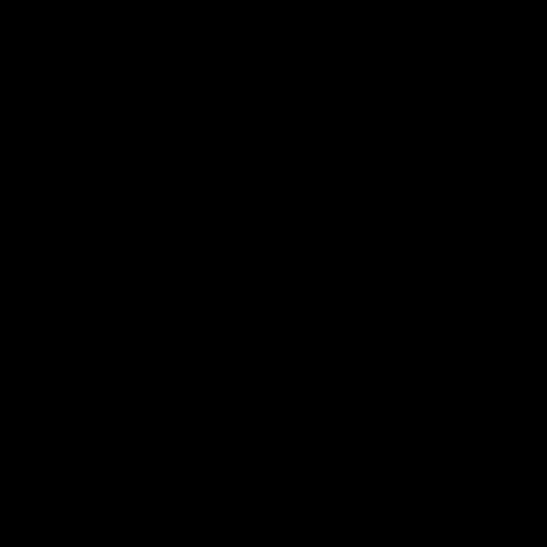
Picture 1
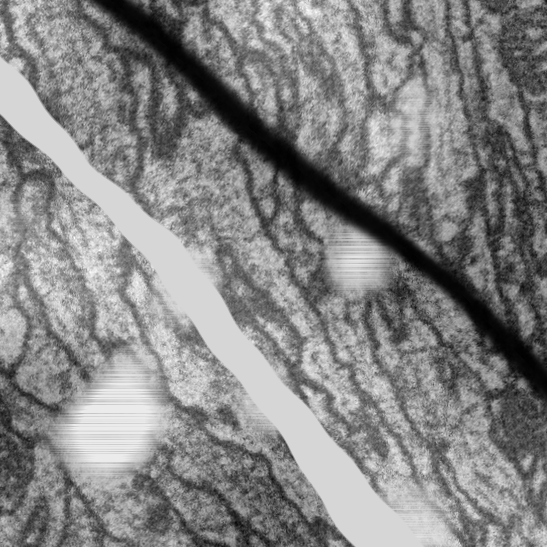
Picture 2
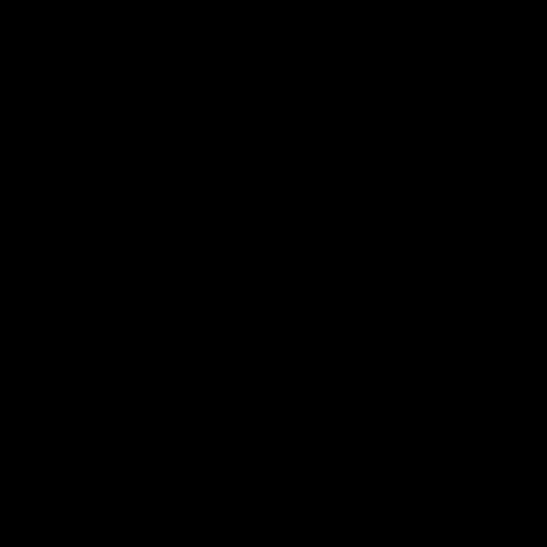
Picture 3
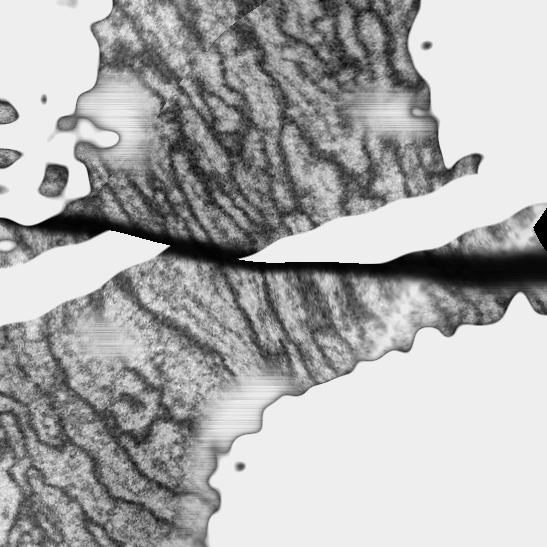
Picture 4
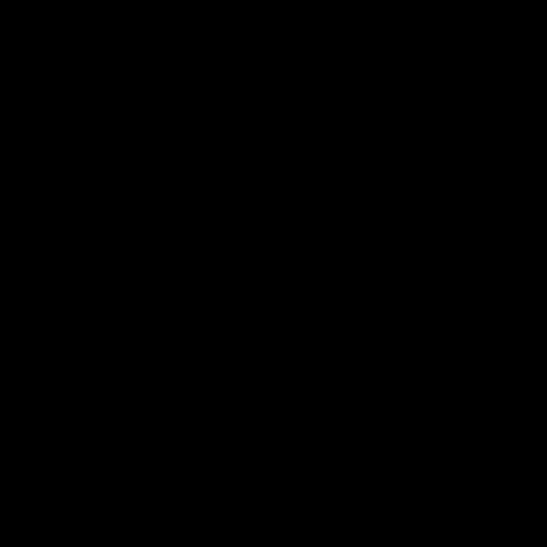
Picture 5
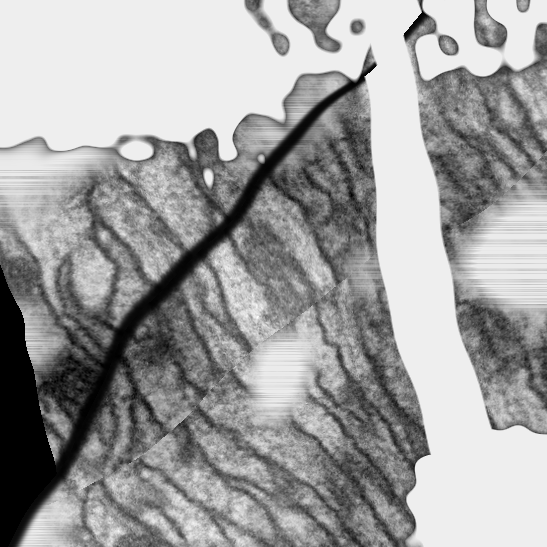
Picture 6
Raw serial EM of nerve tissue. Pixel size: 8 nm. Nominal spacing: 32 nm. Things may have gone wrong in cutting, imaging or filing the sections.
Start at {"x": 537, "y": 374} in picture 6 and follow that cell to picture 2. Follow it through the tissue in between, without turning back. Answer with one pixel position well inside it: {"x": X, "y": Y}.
{"x": 519, "y": 423}

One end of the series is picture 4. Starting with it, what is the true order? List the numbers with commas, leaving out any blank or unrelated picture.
4, 6, 2

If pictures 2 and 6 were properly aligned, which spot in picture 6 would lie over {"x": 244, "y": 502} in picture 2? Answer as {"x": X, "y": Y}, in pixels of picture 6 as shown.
{"x": 264, "y": 438}

